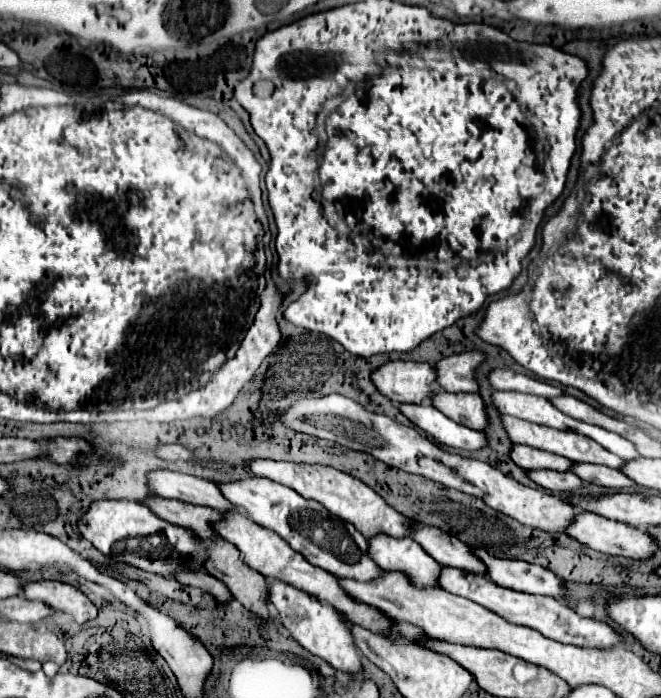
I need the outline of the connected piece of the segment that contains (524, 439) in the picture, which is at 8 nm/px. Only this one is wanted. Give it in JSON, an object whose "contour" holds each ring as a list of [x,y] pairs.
{"contour":[[[501,415],[501,423],[507,431],[507,437],[513,443],[523,443],[523,445],[529,445],[529,447],[535,447],[535,449],[543,449],[543,451],[567,457],[569,461],[575,461],[575,463],[599,463],[599,465],[607,465],[607,467],[613,467],[613,469],[619,469],[625,463],[623,459],[609,453],[607,449],[603,449],[593,439],[583,437],[583,435],[573,433],[573,431],[559,431],[559,429],[553,429],[553,427],[543,427],[543,425],[537,425],[537,423],[525,421],[525,419],[517,419],[517,417],[509,417],[509,415]]]}

